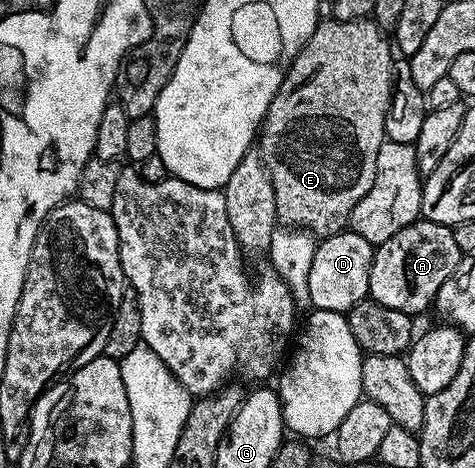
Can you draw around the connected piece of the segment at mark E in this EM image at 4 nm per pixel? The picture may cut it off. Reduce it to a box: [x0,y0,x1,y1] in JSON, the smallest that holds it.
[258,17,393,239]

